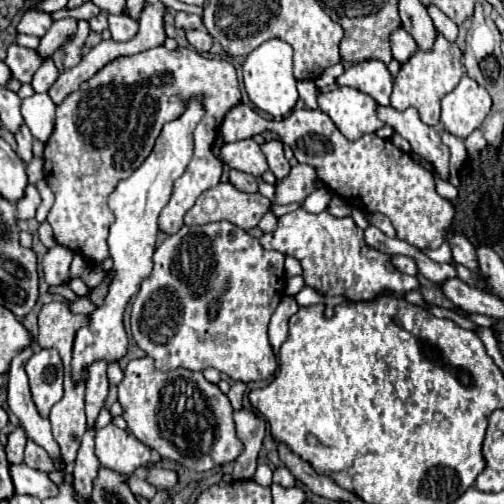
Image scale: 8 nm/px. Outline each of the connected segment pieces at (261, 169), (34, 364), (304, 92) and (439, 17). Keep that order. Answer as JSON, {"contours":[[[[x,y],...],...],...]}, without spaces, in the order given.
{"contours":[[[[253,139],[225,143],[221,147],[221,157],[231,169],[237,169],[255,177],[261,177],[269,169],[265,153]]],[[[39,349],[27,363],[33,401],[41,417],[49,417],[51,407],[63,397],[63,363],[57,349]]],[[[299,81],[297,91],[299,91],[299,97],[305,101],[305,105],[309,109],[317,107],[317,89],[315,89],[313,81]]],[[[435,5],[429,7],[429,15],[437,27],[437,31],[447,39],[447,41],[455,41],[457,39],[457,25],[453,25],[453,21],[449,21],[449,17],[445,17]]]]}

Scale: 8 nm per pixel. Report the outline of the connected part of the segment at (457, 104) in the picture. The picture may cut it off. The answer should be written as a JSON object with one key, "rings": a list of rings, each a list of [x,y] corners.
{"rings":[[[463,77],[459,85],[441,99],[441,123],[445,129],[461,139],[467,139],[481,127],[491,111],[491,97],[471,77]]]}

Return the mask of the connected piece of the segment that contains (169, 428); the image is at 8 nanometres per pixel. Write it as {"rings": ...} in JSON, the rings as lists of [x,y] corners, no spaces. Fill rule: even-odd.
{"rings":[[[151,357],[133,359],[119,383],[119,403],[129,431],[139,441],[155,449],[163,459],[181,463],[187,469],[209,471],[235,461],[243,453],[243,443],[235,435],[233,407],[227,395],[209,383],[201,371],[179,367],[163,373],[155,369]]]}

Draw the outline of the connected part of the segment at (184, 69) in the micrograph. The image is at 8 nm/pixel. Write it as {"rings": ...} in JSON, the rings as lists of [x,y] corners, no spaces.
{"rings":[[[155,47],[133,57],[119,57],[117,61],[105,65],[99,73],[95,73],[89,81],[85,81],[79,91],[71,93],[61,105],[57,105],[55,131],[45,143],[45,181],[55,193],[55,203],[47,215],[47,221],[53,227],[55,241],[59,245],[75,253],[81,253],[89,265],[97,265],[109,259],[107,229],[115,221],[115,215],[107,205],[109,195],[115,191],[119,181],[127,179],[135,169],[139,169],[139,165],[153,151],[153,145],[163,125],[167,121],[179,119],[189,99],[193,97],[197,97],[201,107],[205,109],[203,119],[197,123],[193,131],[193,141],[195,141],[193,159],[185,169],[185,173],[175,181],[171,199],[159,215],[159,231],[173,235],[183,227],[183,217],[195,205],[197,197],[203,191],[215,187],[221,179],[221,161],[215,159],[211,149],[217,139],[223,117],[231,107],[241,103],[241,91],[239,91],[235,67],[225,59],[207,59],[199,55],[195,49],[177,47],[175,51],[169,51],[165,47]]]}

